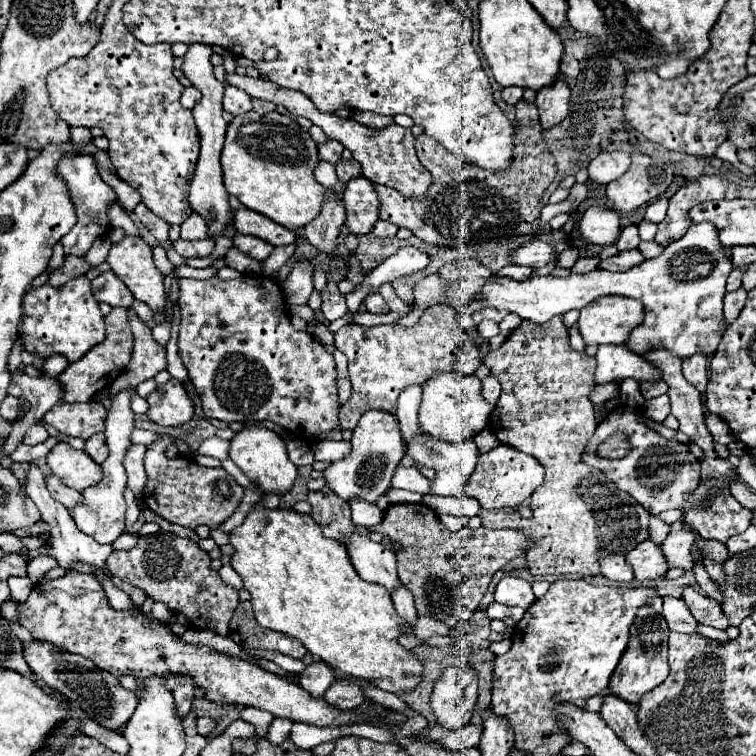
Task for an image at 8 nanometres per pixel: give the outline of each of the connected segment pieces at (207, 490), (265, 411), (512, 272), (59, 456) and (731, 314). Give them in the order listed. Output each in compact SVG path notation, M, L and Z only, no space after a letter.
M160 435L148 447L144 459L148 473L148 485L144 487L144 503L148 509L152 509L156 515L164 517L170 523L178 523L188 529L196 529L196 525L208 525L210 529L214 529L218 523L226 521L234 513L234 509L244 497L244 489L222 467L200 467L186 457L168 459L165 452L172 444L171 436Z
M244 275L242 279L232 281L220 281L216 277L206 281L180 279L178 303L182 311L178 337L180 357L202 399L206 417L224 423L274 421L304 441L312 441L338 427L340 403L334 357L318 339L292 327L284 307L284 293L276 281L262 275Z
M506 265L504 269L500 269L496 275L502 275L502 277L510 277L510 279L516 279L516 281L524 281L532 275L532 267L520 267L520 265Z
M66 441L54 445L46 455L46 465L52 475L76 491L84 491L102 479L100 465L86 451L76 451Z
M744 287L726 293L726 297L724 297L724 317L726 317L726 323L732 323L738 317L740 309L744 307L744 301L746 301L746 289Z

